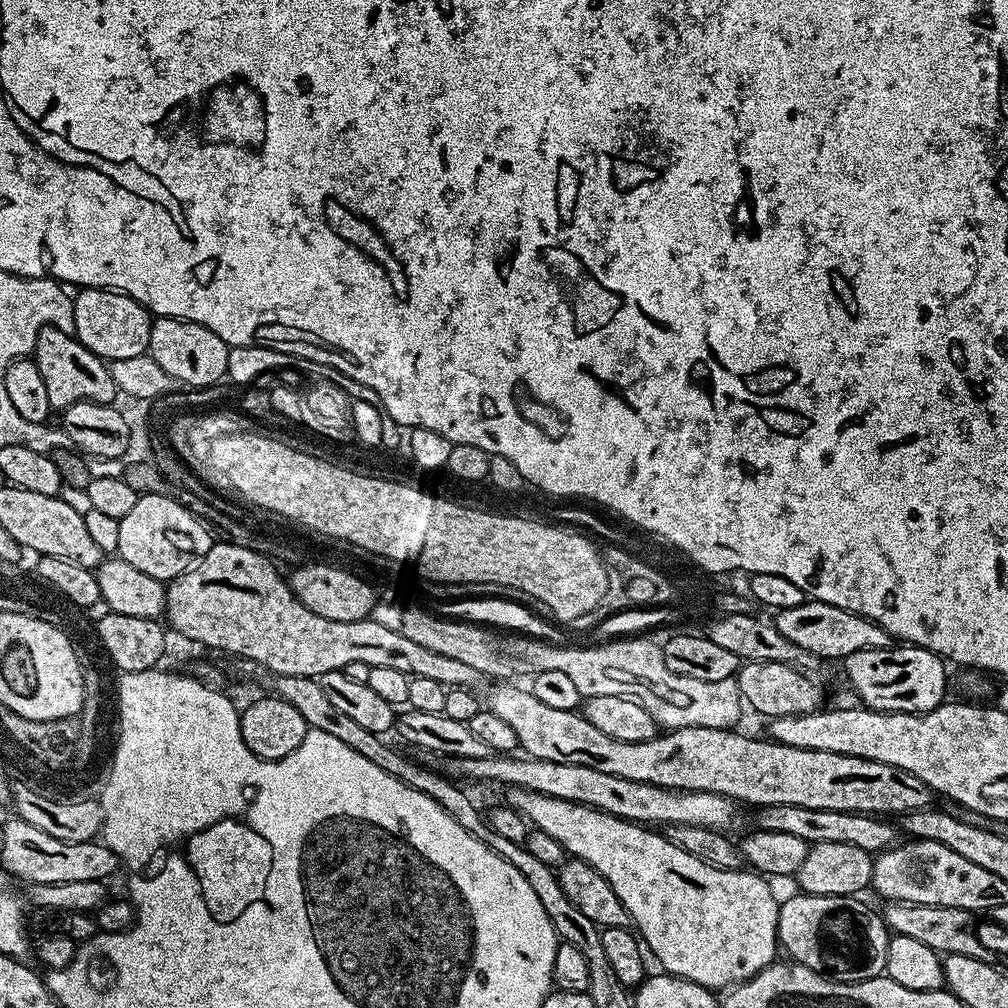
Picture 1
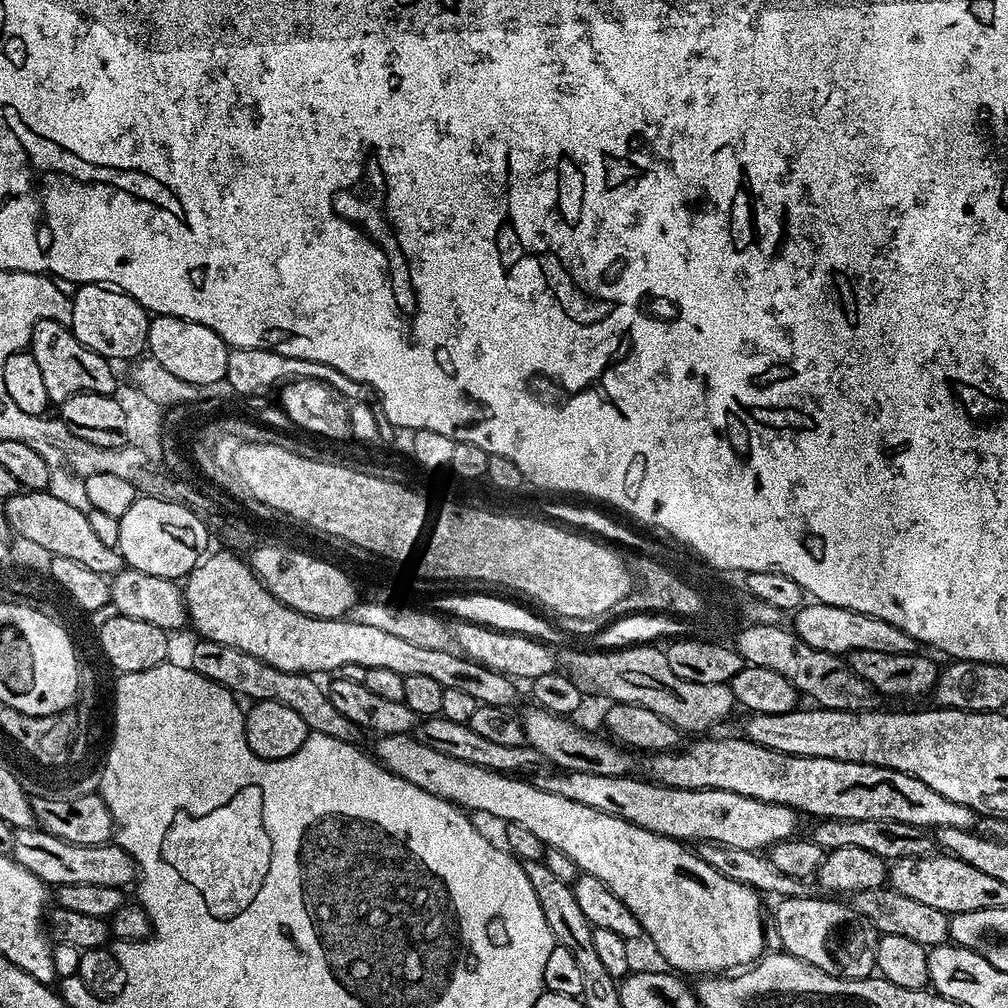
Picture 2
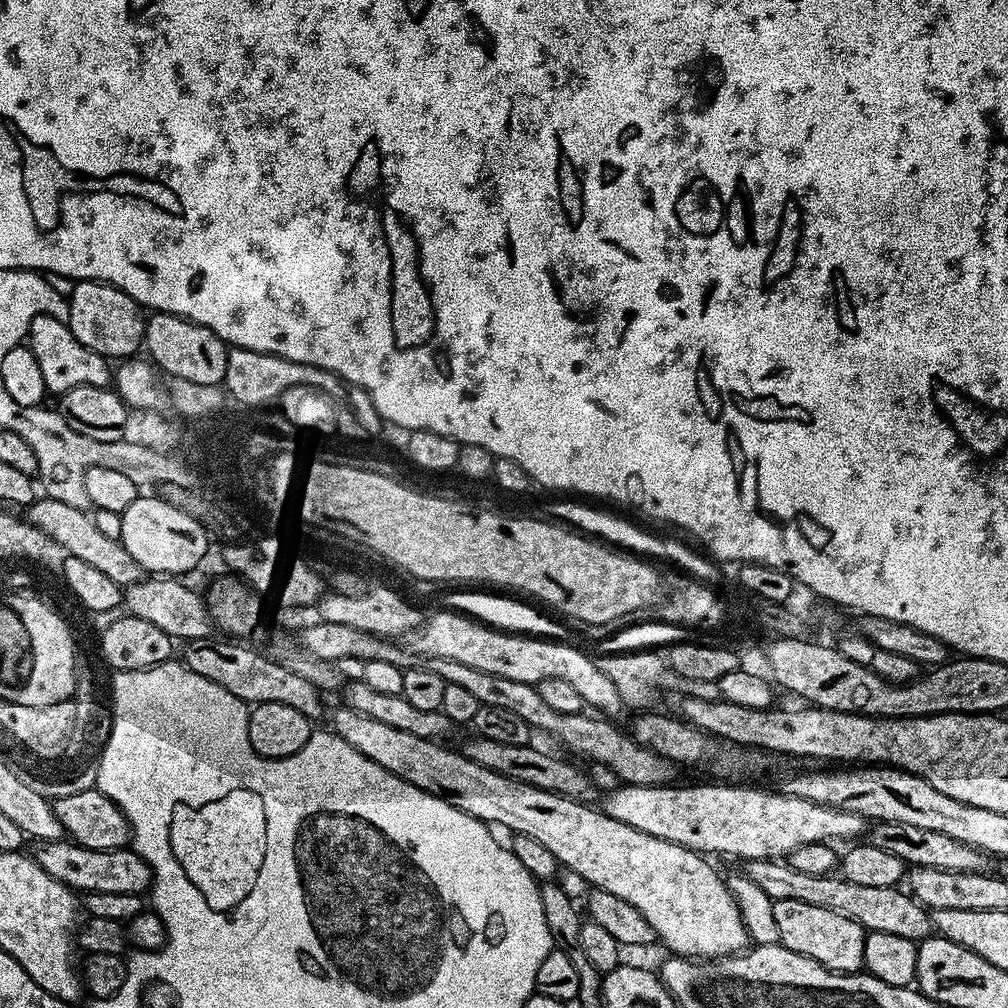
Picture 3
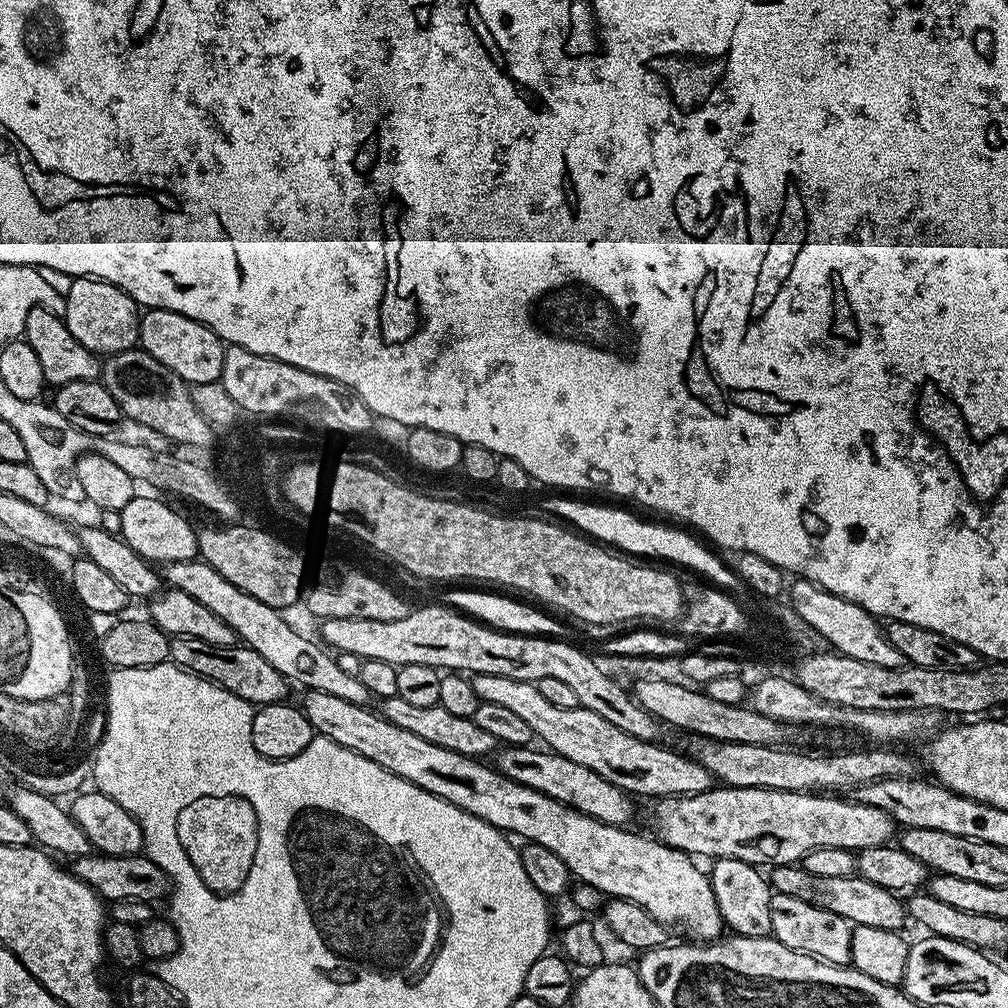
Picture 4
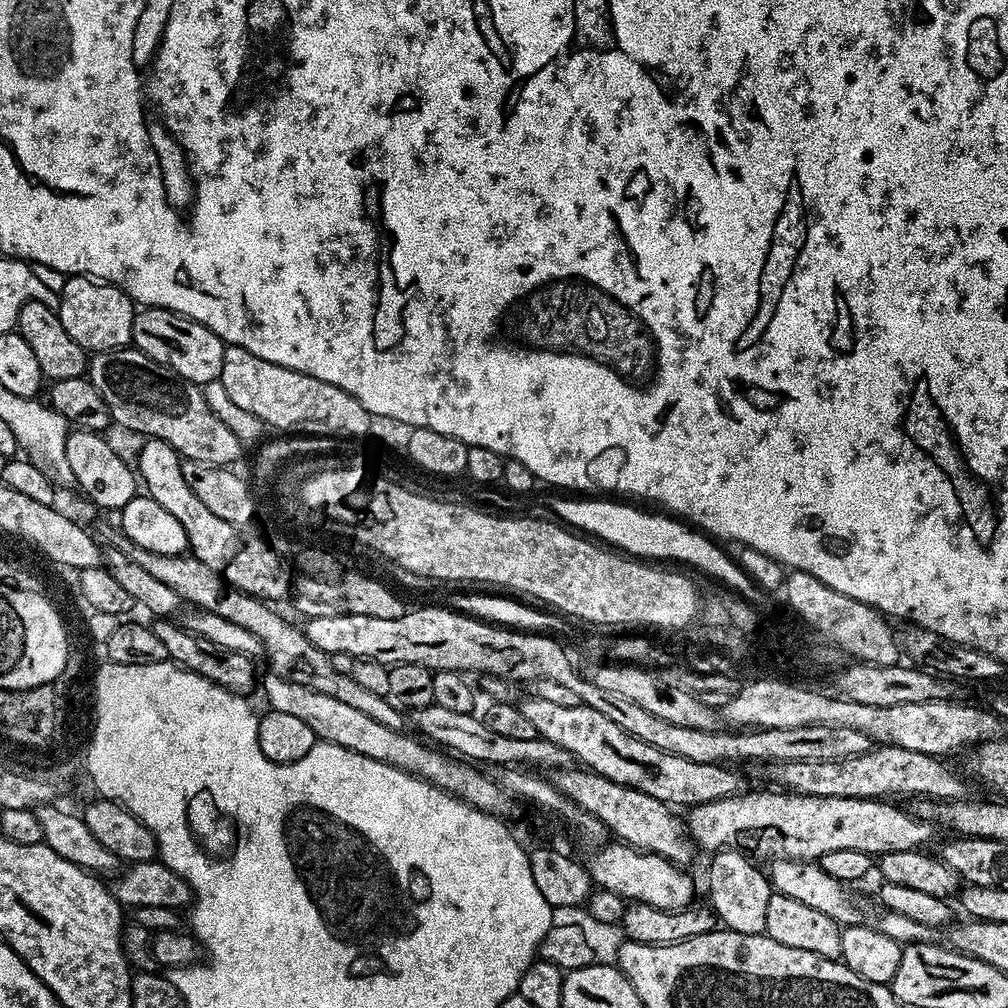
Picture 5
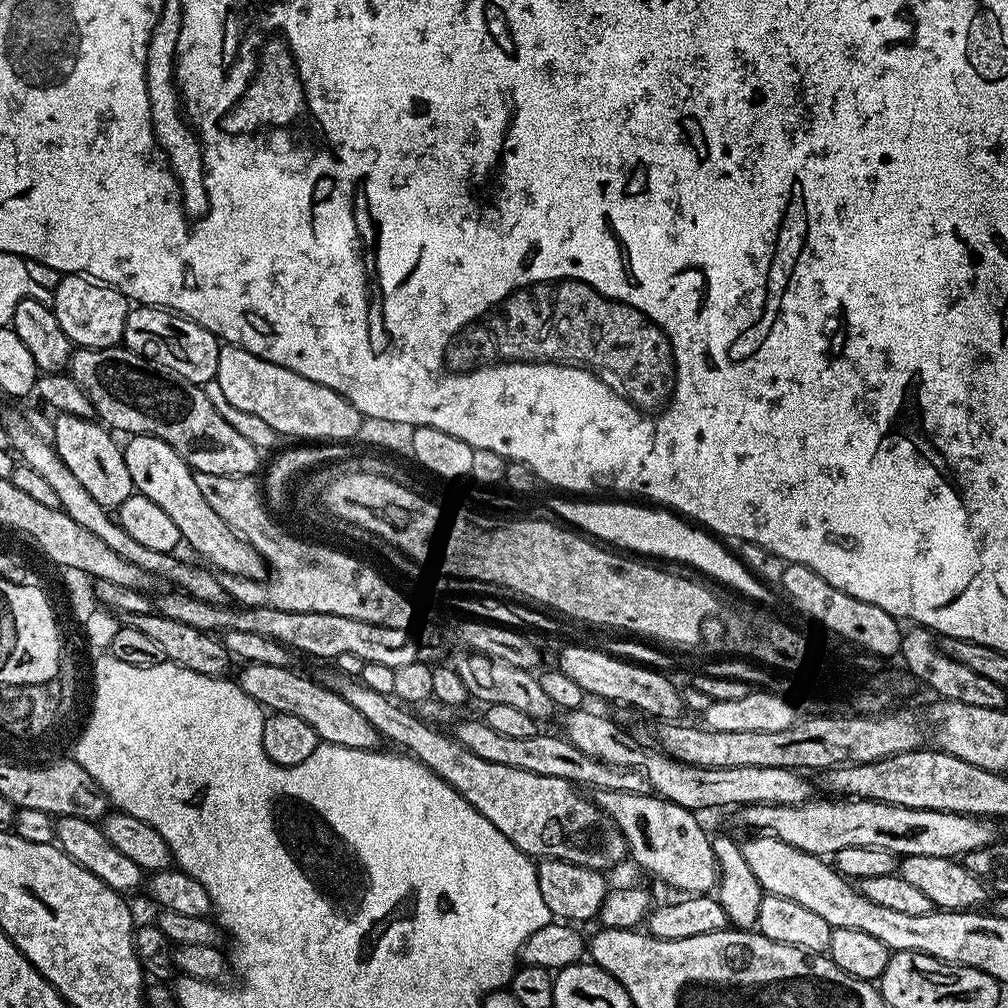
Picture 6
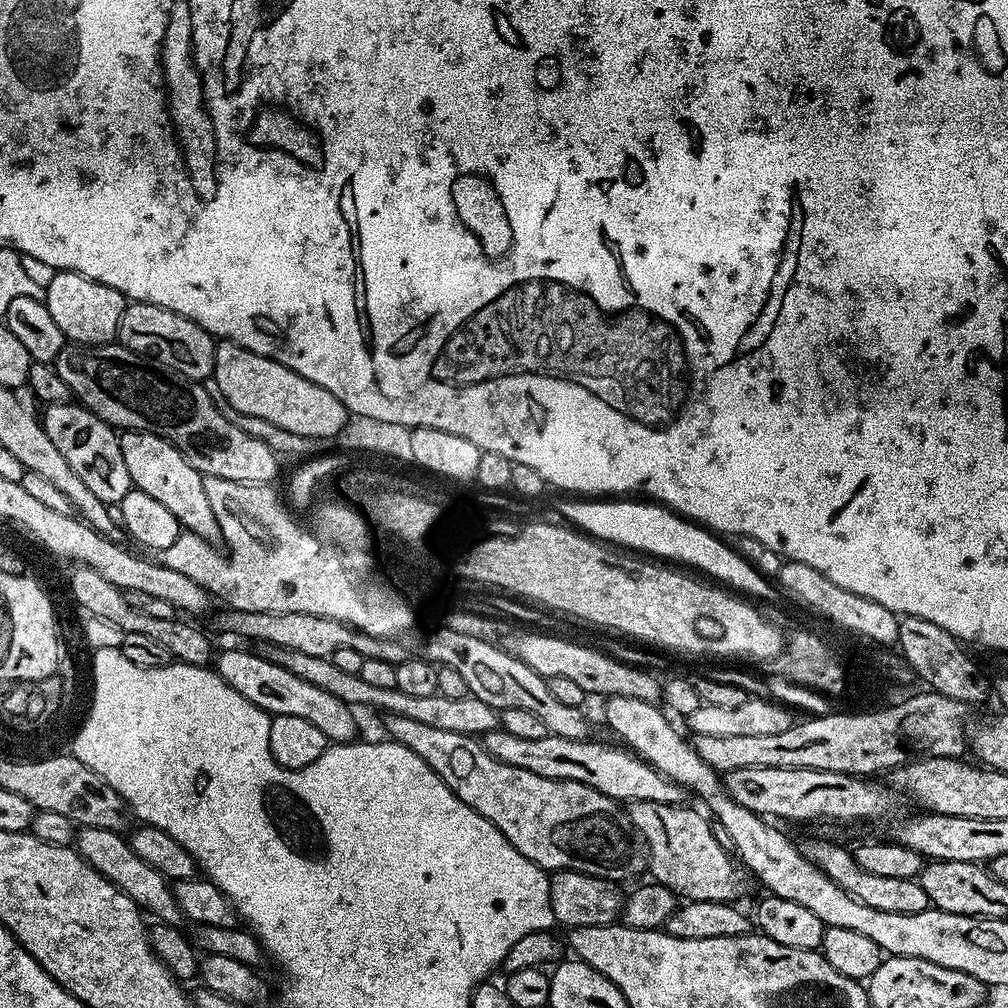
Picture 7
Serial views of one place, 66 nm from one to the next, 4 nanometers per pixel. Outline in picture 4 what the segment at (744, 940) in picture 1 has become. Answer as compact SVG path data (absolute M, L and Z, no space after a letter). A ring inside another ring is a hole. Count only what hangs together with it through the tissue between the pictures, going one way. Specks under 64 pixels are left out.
M305 691L303 695L302 711L305 718L311 722L313 733L338 742L338 746L346 746L362 754L362 758L370 758L370 762L382 766L390 774L401 776L414 786L482 818L505 834L521 836L521 841L541 844L546 846L546 850L554 850L554 854L558 854L558 858L566 862L569 873L577 881L590 882L590 886L598 886L598 890L602 890L605 897L638 902L638 906L645 908L659 924L677 924L682 931L692 935L689 937L700 942L711 942L723 933L720 931L725 931L726 925L715 900L714 890L711 888L709 873L704 868L700 869L696 865L699 863L687 852L671 848L669 844L651 835L639 836L636 832L628 832L632 830L627 827L595 820L538 790L530 790L518 782L507 780L495 767L488 765L487 768L484 765L487 763L479 759L463 756L454 750L445 750L442 746L434 746L434 742L425 742L422 738L410 734L410 730L394 726L394 722L381 716L379 711L372 709L371 712L371 707L351 704L346 702L346 698L334 698L334 694Z

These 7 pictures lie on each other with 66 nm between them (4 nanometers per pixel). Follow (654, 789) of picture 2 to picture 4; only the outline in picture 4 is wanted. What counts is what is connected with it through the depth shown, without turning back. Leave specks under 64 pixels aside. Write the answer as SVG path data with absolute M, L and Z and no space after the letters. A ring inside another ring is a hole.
M714 786L708 792L703 792L702 794L694 794L693 796L661 796L659 799L655 801L656 804L652 808L652 820L656 823L656 832L655 835L659 837L661 841L665 844L669 844L671 848L676 848L680 852L687 852L689 856L693 858L701 858L700 856L710 856L709 858L717 858L720 857L722 859L740 859L742 862L746 862L748 864L753 864L755 866L763 866L762 864L768 864L767 866L779 866L782 864L791 864L795 865L797 862L803 861L803 858L806 854L810 854L810 850L818 850L819 848L845 848L846 850L850 850L854 853L859 853L862 850L866 850L867 848L873 848L874 846L882 846L883 844L889 843L893 839L892 836L892 828L894 829L894 821L891 816L886 814L886 810L882 810L878 806L874 806L873 804L869 804L867 802L861 802L859 804L856 800L844 800L848 798L841 798L836 794L817 794L815 792L783 792L782 790L766 790L765 788L730 788L727 786Z

